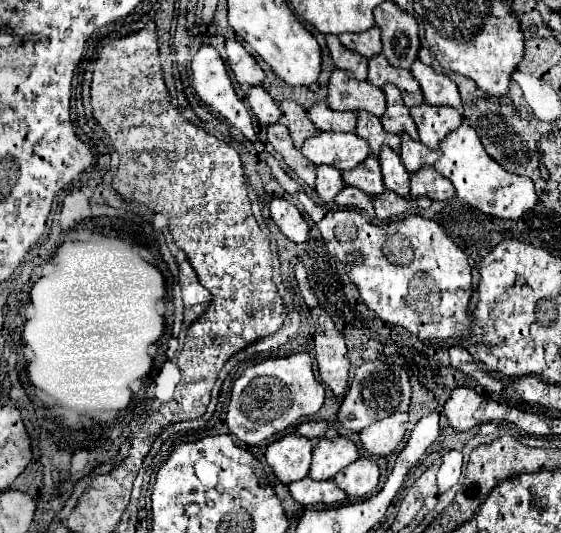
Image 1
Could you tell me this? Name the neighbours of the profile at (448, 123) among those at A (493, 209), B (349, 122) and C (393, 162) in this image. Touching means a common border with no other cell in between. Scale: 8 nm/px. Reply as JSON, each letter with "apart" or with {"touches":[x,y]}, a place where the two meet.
{"A":{"touches":[449,133]},"B":"apart","C":"apart"}

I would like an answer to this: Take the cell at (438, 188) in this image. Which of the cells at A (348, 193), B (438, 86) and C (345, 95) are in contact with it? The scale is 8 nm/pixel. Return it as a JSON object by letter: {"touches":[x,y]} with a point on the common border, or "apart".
{"A":"apart","B":"apart","C":"apart"}

